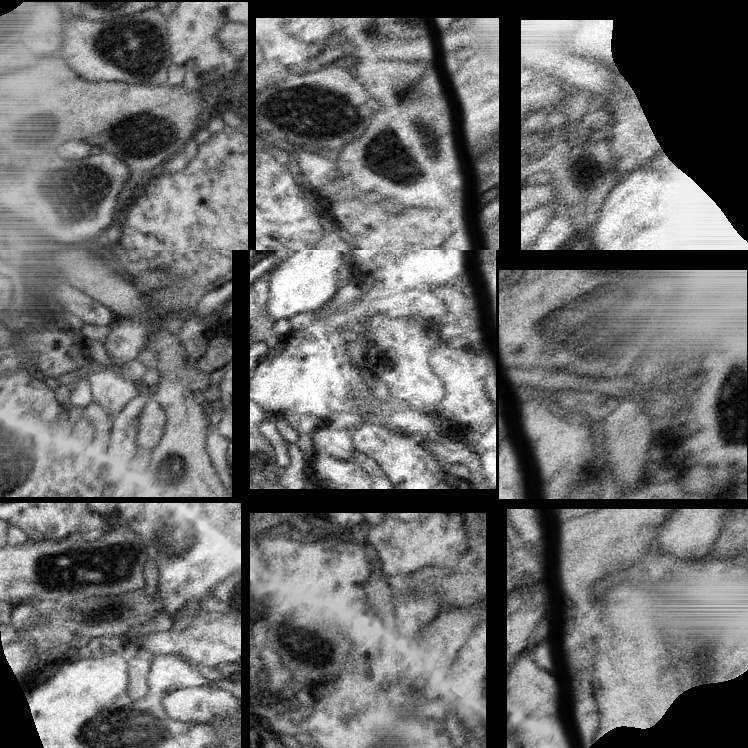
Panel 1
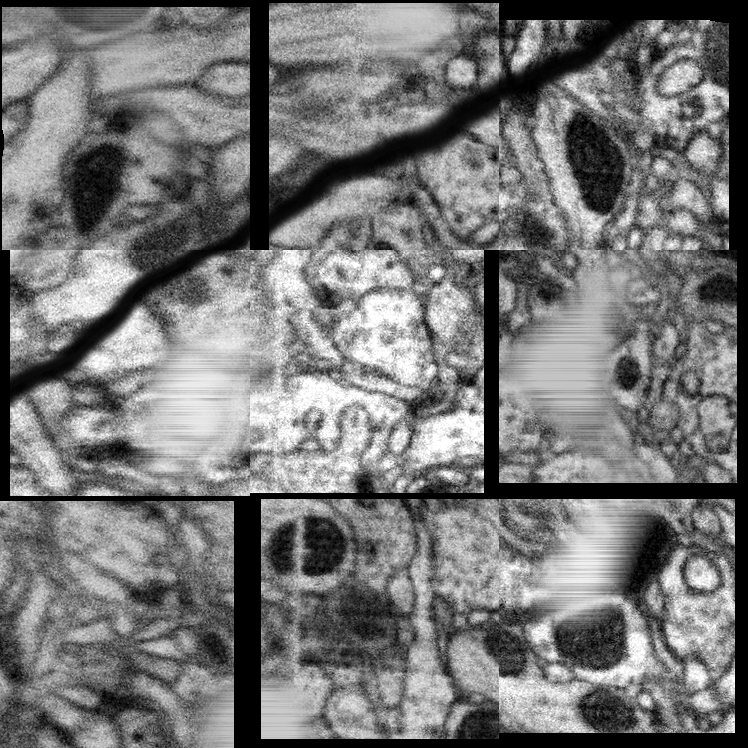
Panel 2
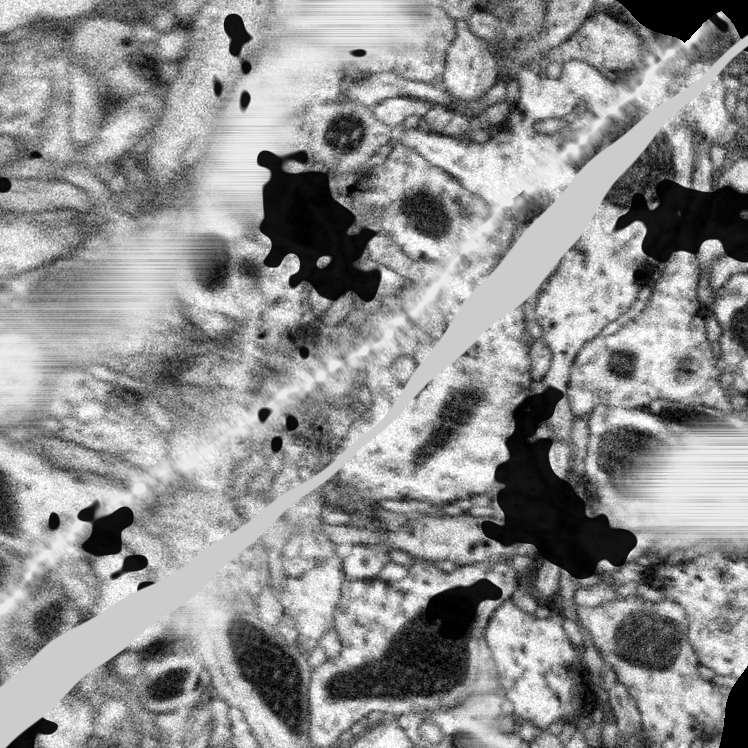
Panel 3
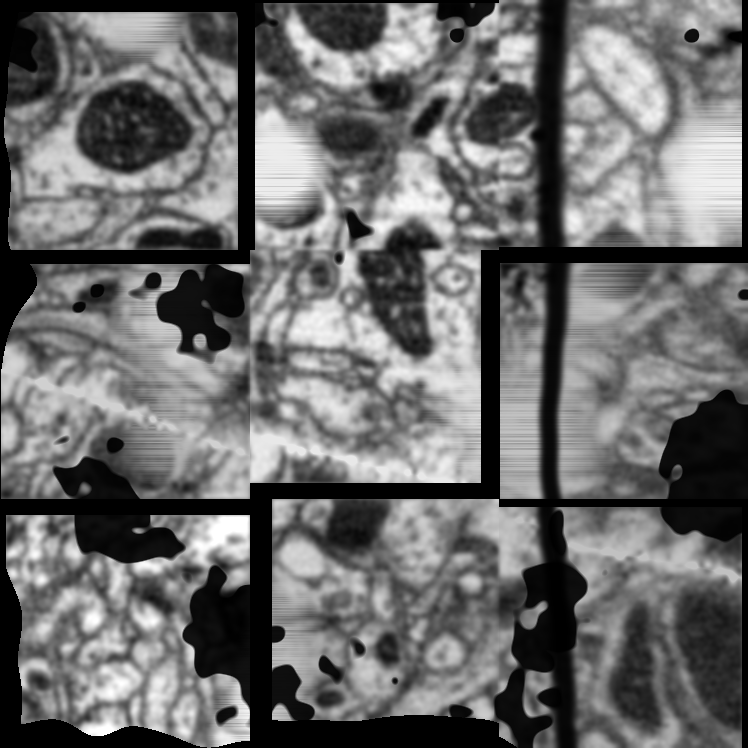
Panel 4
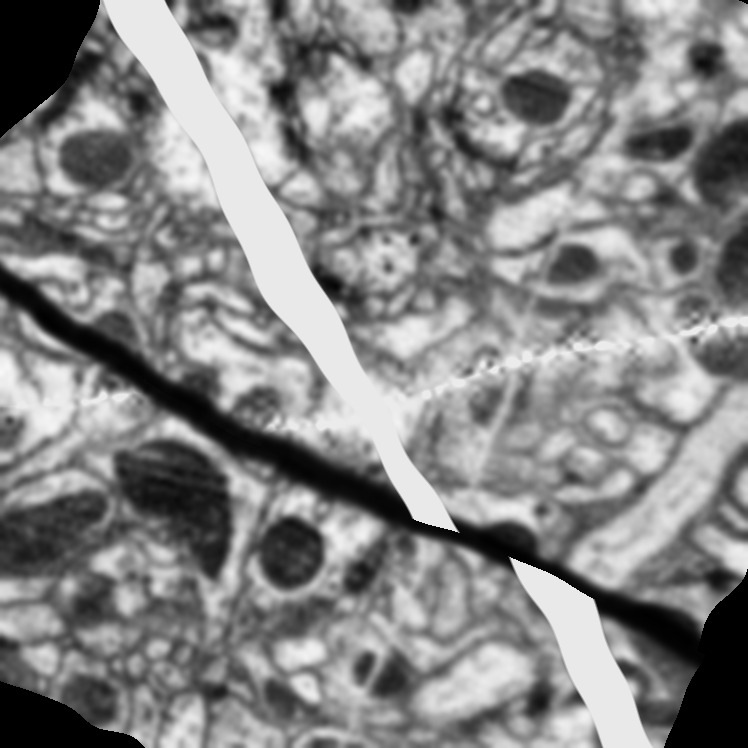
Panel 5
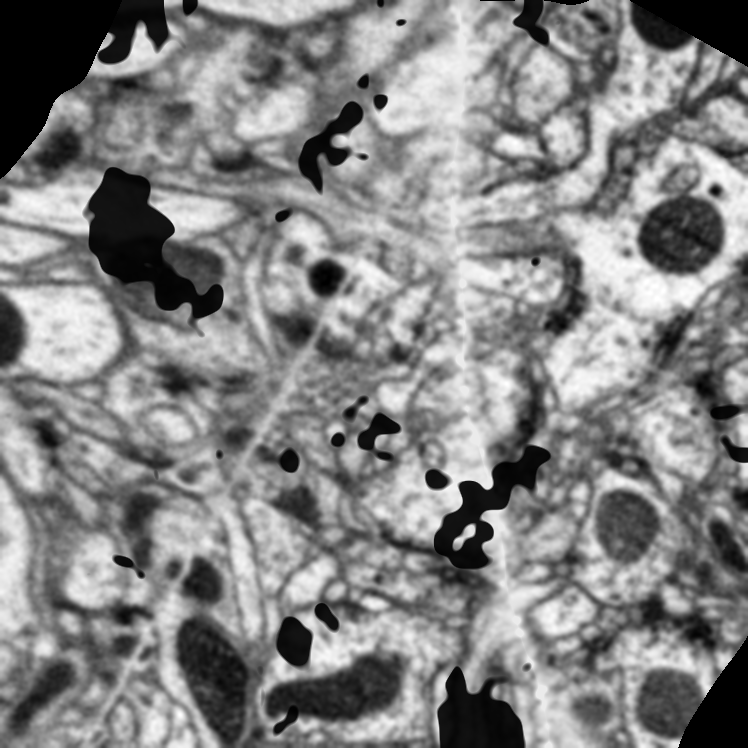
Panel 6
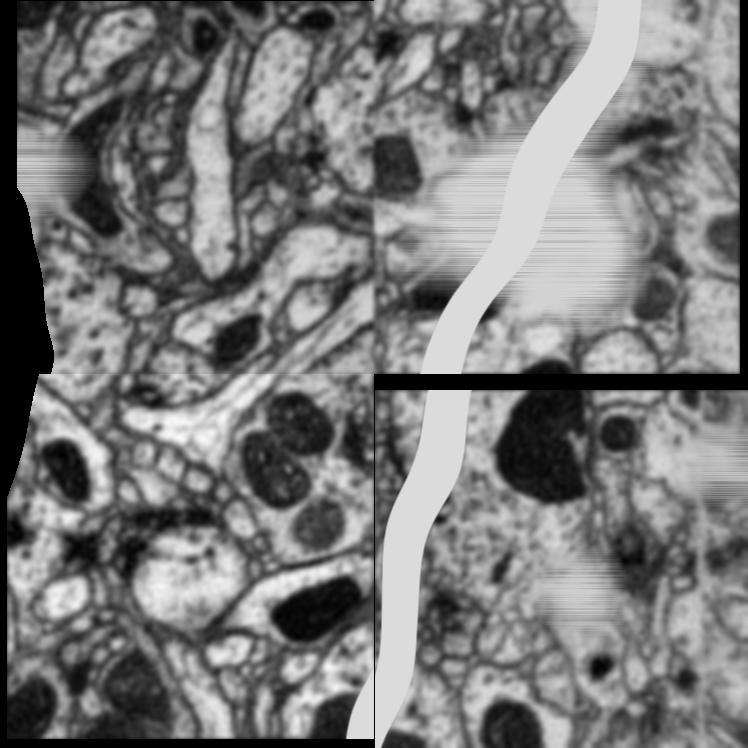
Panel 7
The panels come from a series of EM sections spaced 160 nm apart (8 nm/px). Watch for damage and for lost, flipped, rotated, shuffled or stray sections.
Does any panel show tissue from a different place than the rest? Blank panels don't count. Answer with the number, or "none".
7

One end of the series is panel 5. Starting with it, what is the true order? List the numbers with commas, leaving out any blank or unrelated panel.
5, 4, 3, 6, 1, 2

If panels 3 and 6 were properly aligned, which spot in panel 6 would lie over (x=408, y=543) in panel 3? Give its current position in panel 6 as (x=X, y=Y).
(x=384, y=580)

